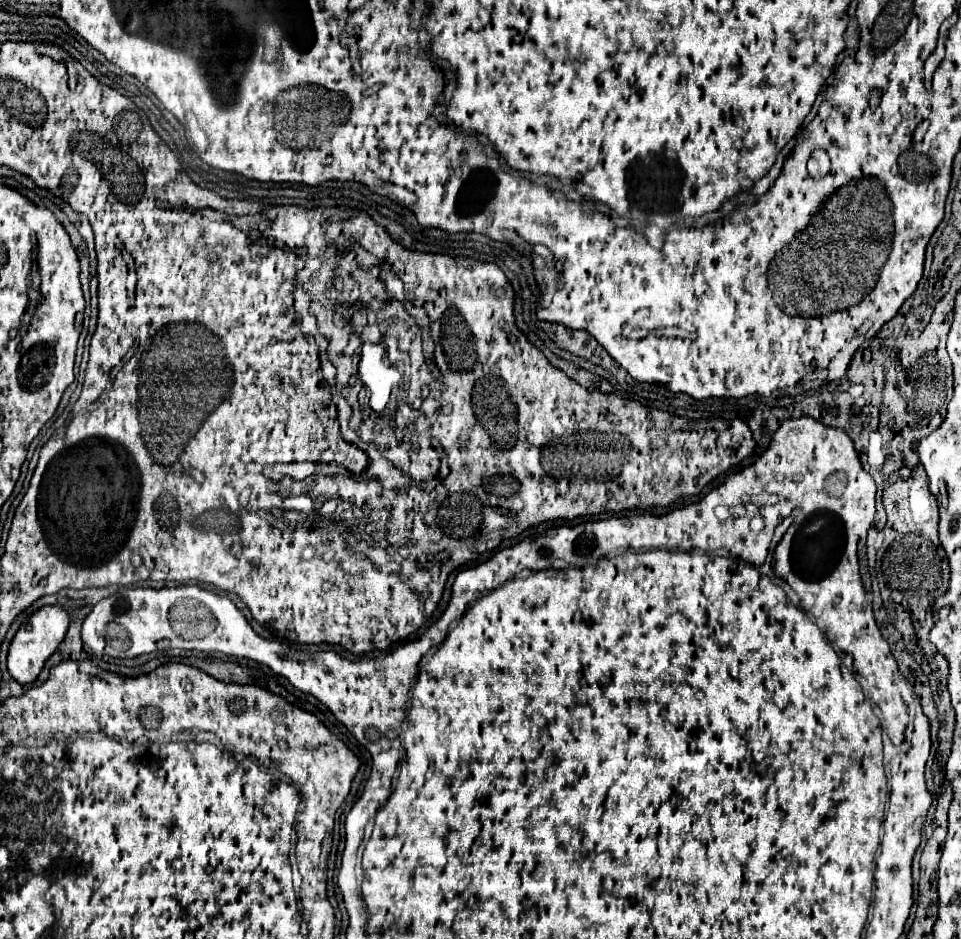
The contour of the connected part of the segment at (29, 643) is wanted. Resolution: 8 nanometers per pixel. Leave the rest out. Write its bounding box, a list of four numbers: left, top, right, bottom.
[6,606,70,686]

